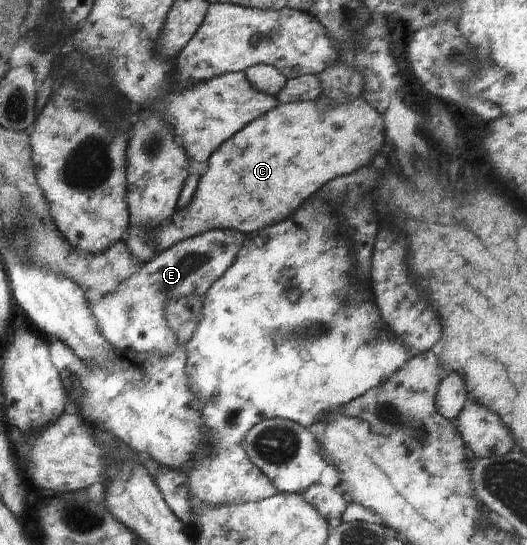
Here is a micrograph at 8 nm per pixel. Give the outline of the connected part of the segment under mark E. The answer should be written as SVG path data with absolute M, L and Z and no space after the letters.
M213 229L161 251L155 258L141 264L141 268L122 282L113 294L100 298L88 296L88 307L96 320L98 331L116 349L171 354L177 344L162 315L164 304L170 298L175 300L192 294L203 296L211 284L233 264L238 248L230 230Z

